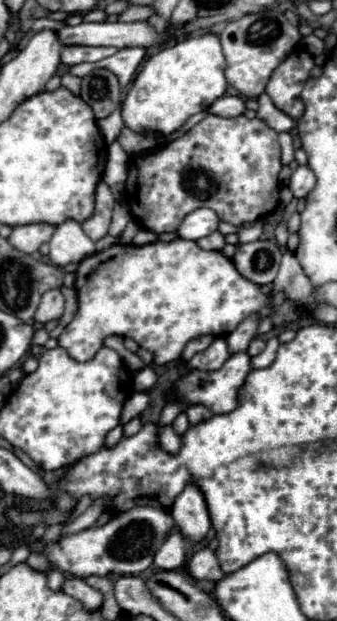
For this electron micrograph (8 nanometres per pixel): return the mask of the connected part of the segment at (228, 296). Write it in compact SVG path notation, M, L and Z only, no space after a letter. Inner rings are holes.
M175 239L171 243L149 243L143 247L117 243L79 263L75 289L79 299L77 315L63 329L57 341L77 361L91 359L97 353L97 349L103 347L103 337L119 335L119 337L131 337L133 341L139 343L139 347L149 349L155 355L157 365L167 365L181 357L187 341L199 335L227 337L251 313L259 313L261 317L271 316L274 327L285 326L303 317L299 305L288 299L271 313L269 295L261 293L259 285L251 285L251 281L243 281L243 277L235 273L235 267L231 265L229 259L225 259L219 251L205 251L195 241L185 241L185 239Z

